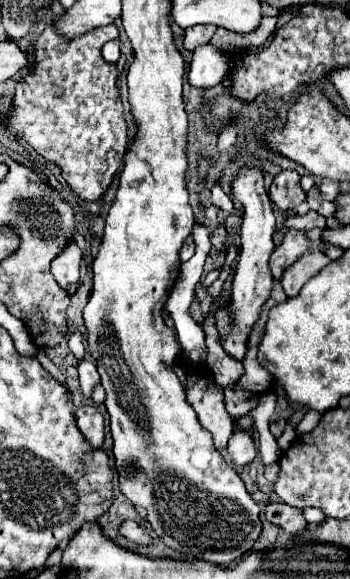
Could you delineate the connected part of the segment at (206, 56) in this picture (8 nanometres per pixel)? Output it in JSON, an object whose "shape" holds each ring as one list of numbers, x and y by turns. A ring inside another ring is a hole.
{"shape":[[211,44,197,46,193,50,191,70,187,74,189,84,199,90,209,90,217,84,221,84,229,70,227,54,221,48,215,48]]}

